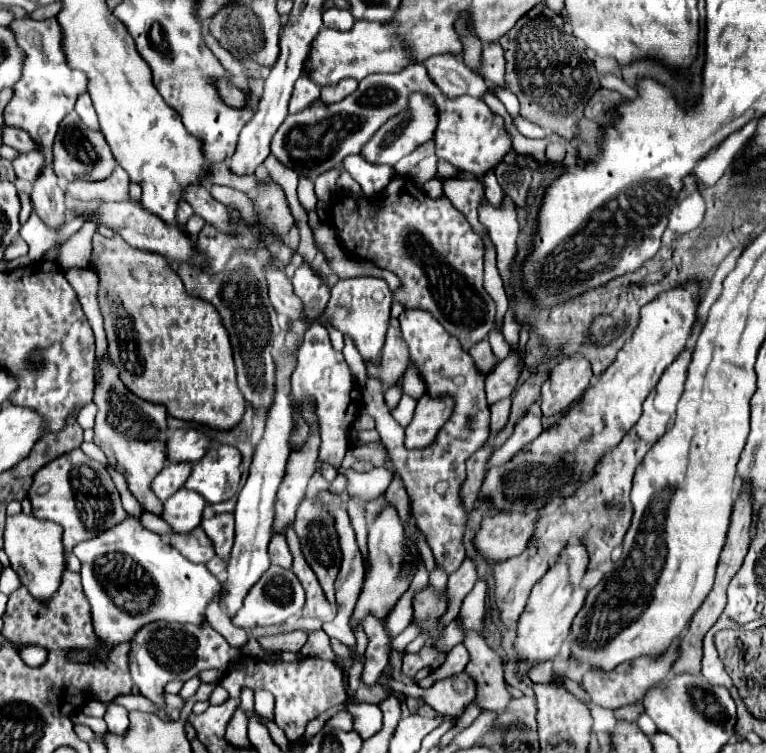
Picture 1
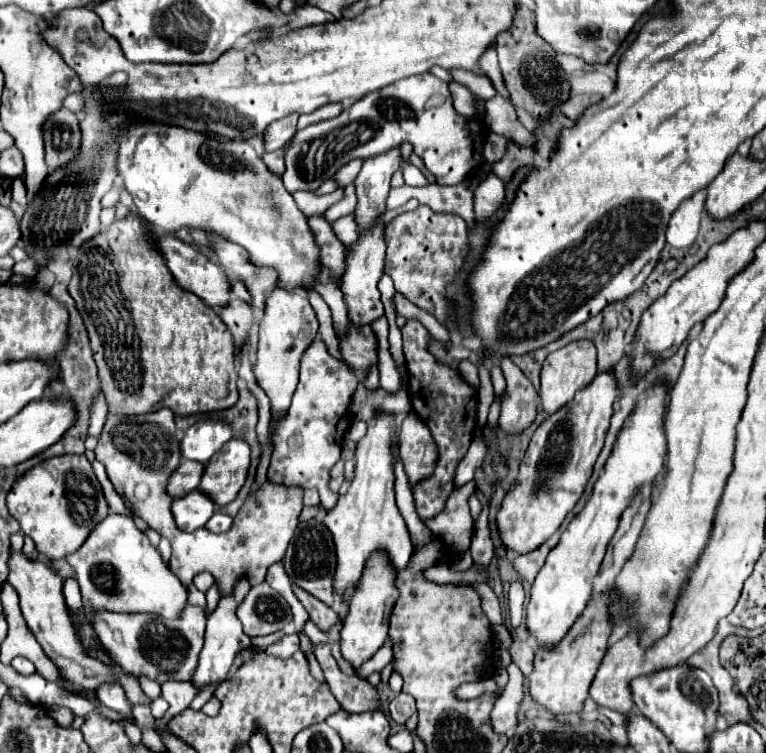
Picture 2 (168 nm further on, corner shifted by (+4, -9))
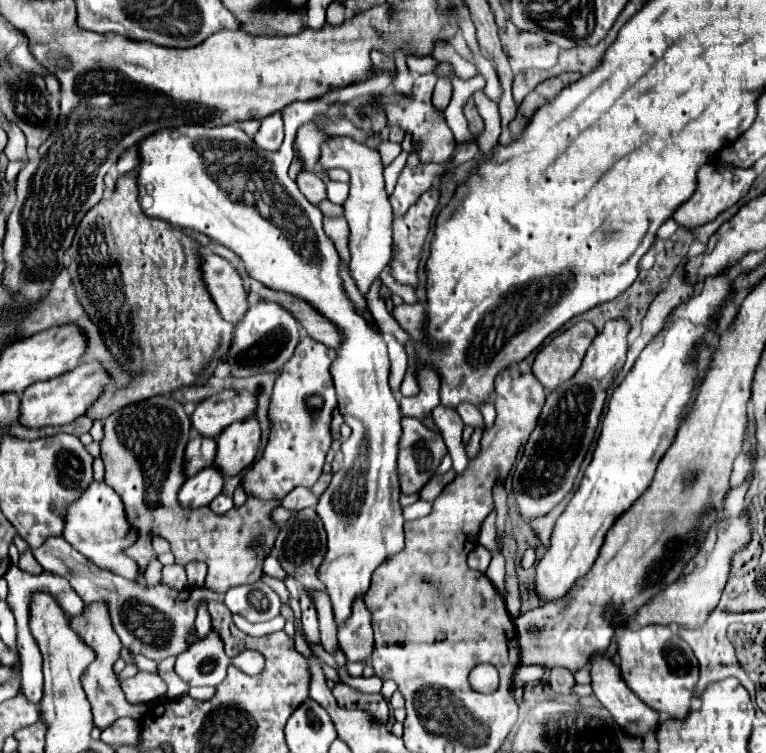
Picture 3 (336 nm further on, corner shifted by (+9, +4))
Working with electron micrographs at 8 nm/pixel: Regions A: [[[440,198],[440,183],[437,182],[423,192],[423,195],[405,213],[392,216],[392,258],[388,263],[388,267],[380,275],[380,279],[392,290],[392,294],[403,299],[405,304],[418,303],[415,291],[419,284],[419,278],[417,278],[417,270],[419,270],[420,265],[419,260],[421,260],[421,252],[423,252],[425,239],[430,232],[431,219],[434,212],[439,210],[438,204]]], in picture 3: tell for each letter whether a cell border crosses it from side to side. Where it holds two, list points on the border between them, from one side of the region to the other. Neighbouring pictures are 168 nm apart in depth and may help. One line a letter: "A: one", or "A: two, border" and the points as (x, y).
A: two, border (388, 267), (388, 273), (398, 283), (405, 283), (415, 289)

